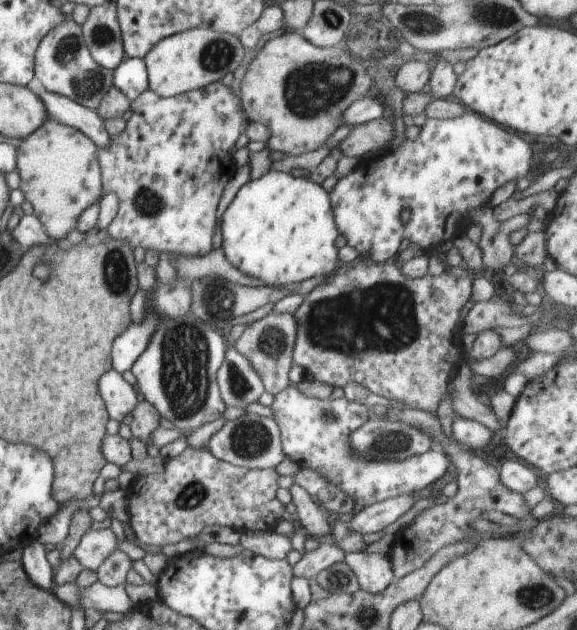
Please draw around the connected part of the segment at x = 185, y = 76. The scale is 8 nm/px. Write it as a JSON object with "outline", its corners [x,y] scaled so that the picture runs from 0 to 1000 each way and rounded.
{"outline":[[[350,43],[282,60],[248,92],[255,108],[255,140],[279,154],[307,154],[383,129],[419,102],[428,83],[412,57]]]}

